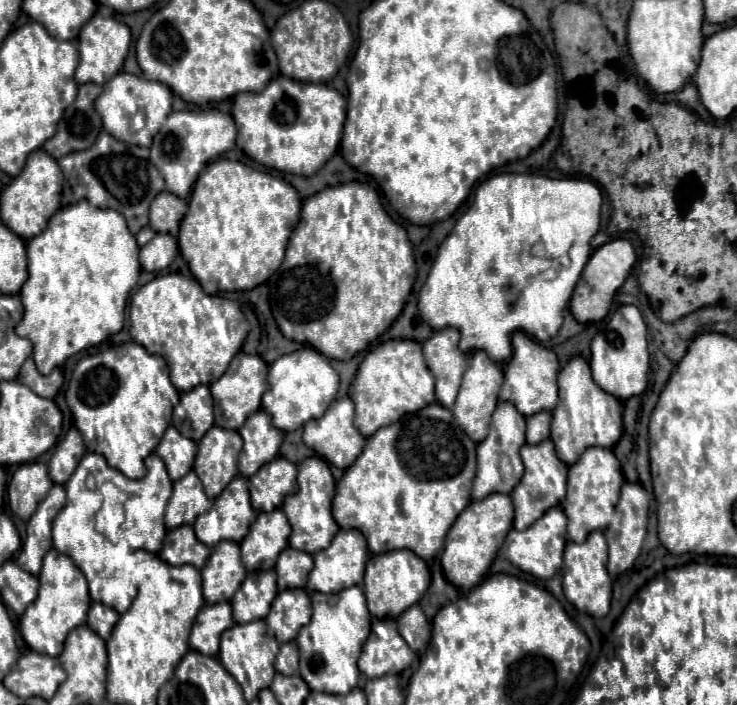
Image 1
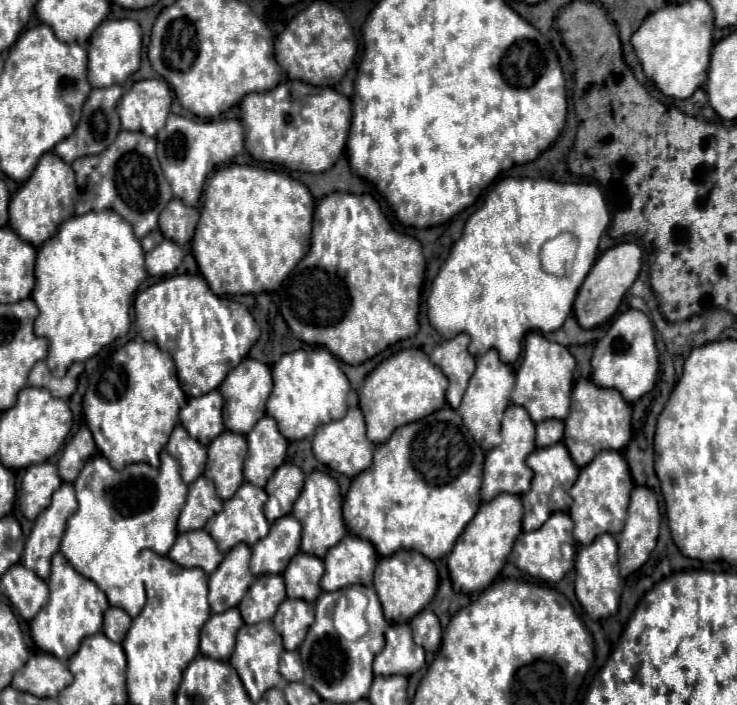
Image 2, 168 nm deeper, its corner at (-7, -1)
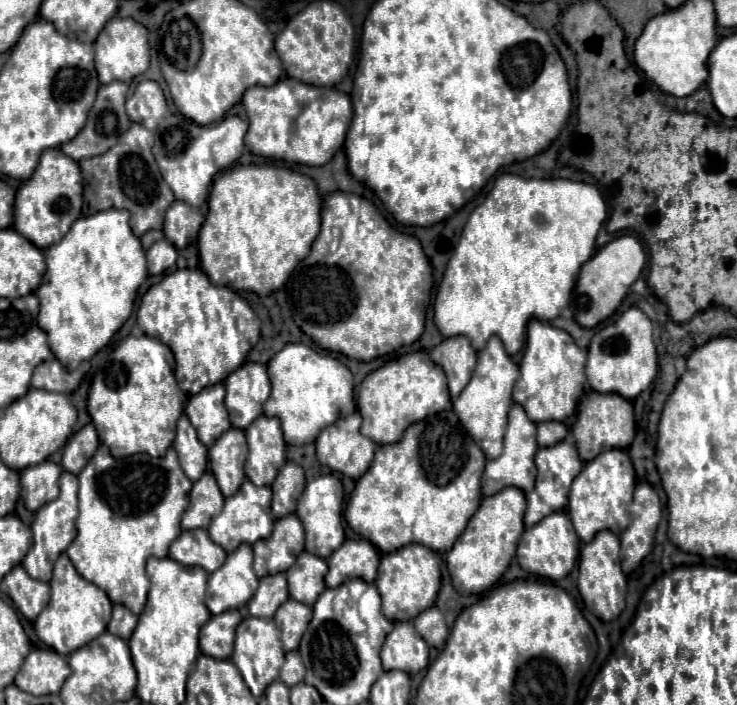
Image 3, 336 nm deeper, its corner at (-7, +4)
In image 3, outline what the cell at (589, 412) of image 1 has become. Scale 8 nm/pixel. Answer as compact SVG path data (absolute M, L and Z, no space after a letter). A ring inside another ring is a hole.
M590 390L584 400L582 406L578 408L576 414L576 424L572 426L572 434L576 440L576 448L578 454L584 462L594 460L602 450L610 450L610 448L628 448L630 442L634 440L634 410L632 410L632 402L628 402L626 398L622 398L620 394L600 394Z

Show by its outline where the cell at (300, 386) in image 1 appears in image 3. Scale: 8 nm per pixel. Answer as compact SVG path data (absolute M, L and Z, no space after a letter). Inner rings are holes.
M286 344L267 364L272 382L270 402L264 406L264 414L276 416L282 422L286 444L314 442L318 430L338 418L338 414L352 414L354 404L354 378L352 372L328 353L321 353L304 344Z

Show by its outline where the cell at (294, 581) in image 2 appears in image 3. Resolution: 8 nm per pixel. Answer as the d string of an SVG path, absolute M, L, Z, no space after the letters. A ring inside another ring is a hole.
M302 552L296 558L294 566L286 572L290 598L312 606L318 594L326 588L324 574L326 574L326 560L310 552Z

